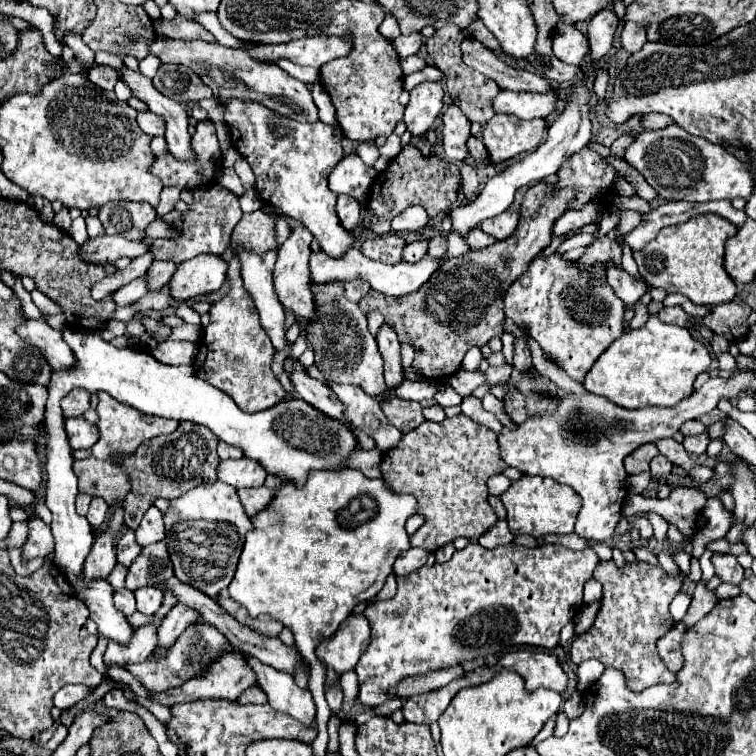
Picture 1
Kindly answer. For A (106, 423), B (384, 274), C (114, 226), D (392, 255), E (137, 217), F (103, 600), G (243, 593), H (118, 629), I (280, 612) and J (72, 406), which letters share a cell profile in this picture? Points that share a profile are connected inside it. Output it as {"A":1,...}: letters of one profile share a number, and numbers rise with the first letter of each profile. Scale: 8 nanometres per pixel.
{"A":1,"B":2,"C":3,"D":4,"E":3,"F":5,"G":6,"H":5,"I":6,"J":7}

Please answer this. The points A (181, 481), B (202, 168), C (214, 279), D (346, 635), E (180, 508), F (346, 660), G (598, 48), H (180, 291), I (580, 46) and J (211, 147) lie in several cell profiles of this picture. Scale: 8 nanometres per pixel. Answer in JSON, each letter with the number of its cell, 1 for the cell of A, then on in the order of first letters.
{"A":1,"B":2,"C":3,"D":4,"E":5,"F":4,"G":6,"H":3,"I":7,"J":2}

